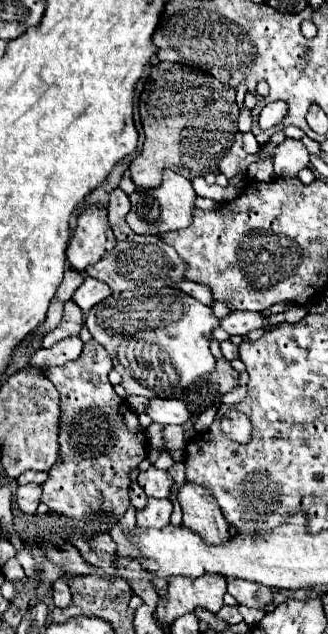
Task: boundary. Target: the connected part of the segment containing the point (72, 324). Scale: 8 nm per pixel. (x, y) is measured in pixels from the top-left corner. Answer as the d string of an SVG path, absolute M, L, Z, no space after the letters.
M67 301L61 323L41 339L41 347L51 347L51 345L55 345L57 341L61 341L65 337L79 335L81 323L83 323L83 311L73 301Z

